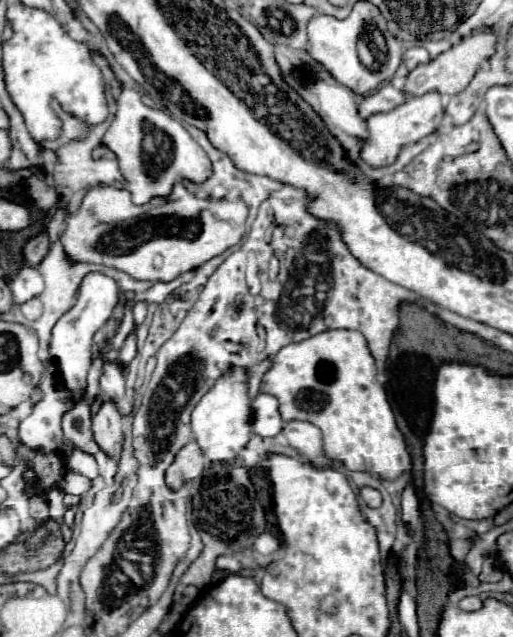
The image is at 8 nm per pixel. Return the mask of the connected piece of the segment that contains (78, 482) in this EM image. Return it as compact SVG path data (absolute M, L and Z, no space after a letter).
M64 469L60 473L60 487L64 493L70 495L86 495L90 489L90 479L74 473L72 469Z

